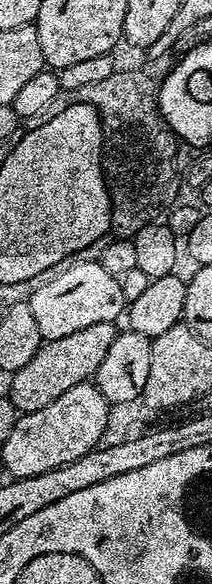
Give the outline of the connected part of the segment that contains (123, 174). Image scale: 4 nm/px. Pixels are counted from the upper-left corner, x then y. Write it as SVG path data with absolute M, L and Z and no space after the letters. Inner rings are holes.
M116 69L113 75L109 75L100 82L89 83L88 86L76 89L62 89L57 99L49 103L41 115L29 115L23 119L26 130L36 130L42 124L49 123L54 116L61 114L66 108L77 103L87 103L98 110L103 125L103 171L107 180L111 195L111 230L119 239L130 239L141 228L154 224L163 214L166 214L176 202L176 195L181 191L181 185L175 182L173 167L171 167L171 153L173 143L178 137L169 137L165 125L157 119L155 101L159 98L158 82L147 73L139 69Z

